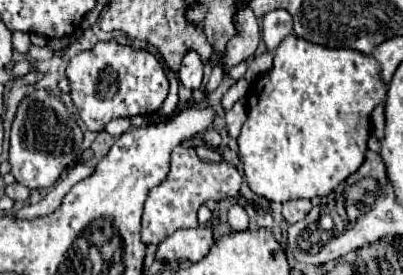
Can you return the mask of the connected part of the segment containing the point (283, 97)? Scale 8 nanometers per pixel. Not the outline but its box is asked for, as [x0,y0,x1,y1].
[237,34,387,202]

